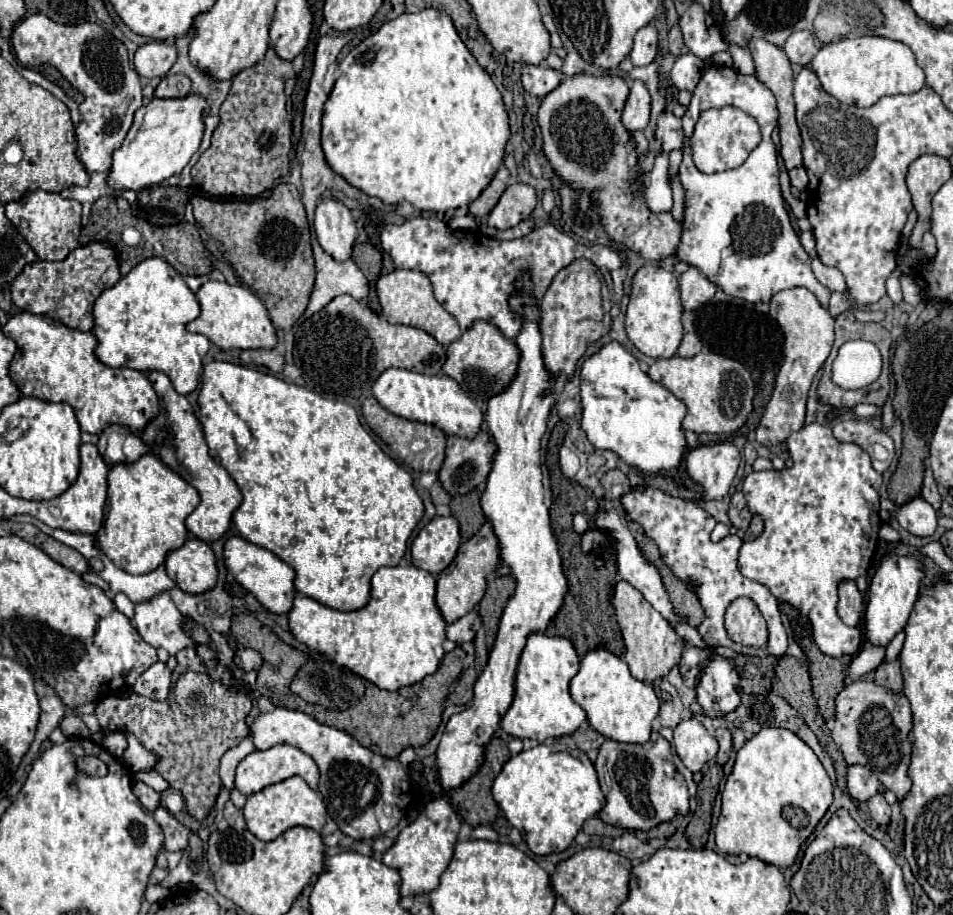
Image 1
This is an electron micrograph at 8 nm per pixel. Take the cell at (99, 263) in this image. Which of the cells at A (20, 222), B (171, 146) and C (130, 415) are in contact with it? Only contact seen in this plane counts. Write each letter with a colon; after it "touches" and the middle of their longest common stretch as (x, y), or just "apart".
A: touches (59, 260)
B: apart
C: touches (56, 320)

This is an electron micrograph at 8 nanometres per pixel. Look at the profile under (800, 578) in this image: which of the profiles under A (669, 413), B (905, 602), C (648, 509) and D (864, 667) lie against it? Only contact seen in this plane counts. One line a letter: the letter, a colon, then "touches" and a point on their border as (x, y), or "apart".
A: apart
B: touches (862, 635)
C: touches (751, 578)
D: touches (858, 649)

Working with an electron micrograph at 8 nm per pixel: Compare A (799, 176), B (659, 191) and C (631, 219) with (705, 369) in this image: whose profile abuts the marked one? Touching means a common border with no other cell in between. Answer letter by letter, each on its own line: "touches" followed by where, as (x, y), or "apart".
A: apart
B: apart
C: apart

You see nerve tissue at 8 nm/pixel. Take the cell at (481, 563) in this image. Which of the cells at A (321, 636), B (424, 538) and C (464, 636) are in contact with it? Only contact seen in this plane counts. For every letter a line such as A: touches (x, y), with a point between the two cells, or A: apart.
A: touches (436, 603)
B: touches (452, 560)
C: touches (462, 616)

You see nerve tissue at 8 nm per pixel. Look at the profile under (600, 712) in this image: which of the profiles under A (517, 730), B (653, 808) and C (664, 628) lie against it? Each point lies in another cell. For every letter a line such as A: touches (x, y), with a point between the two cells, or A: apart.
A: touches (570, 693)
B: touches (630, 742)
C: touches (634, 676)

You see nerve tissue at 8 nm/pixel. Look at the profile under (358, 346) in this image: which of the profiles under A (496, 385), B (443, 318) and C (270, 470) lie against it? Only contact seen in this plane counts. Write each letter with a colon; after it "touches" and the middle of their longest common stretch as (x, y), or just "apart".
A: touches (444, 360)
B: touches (416, 328)
C: touches (322, 395)

